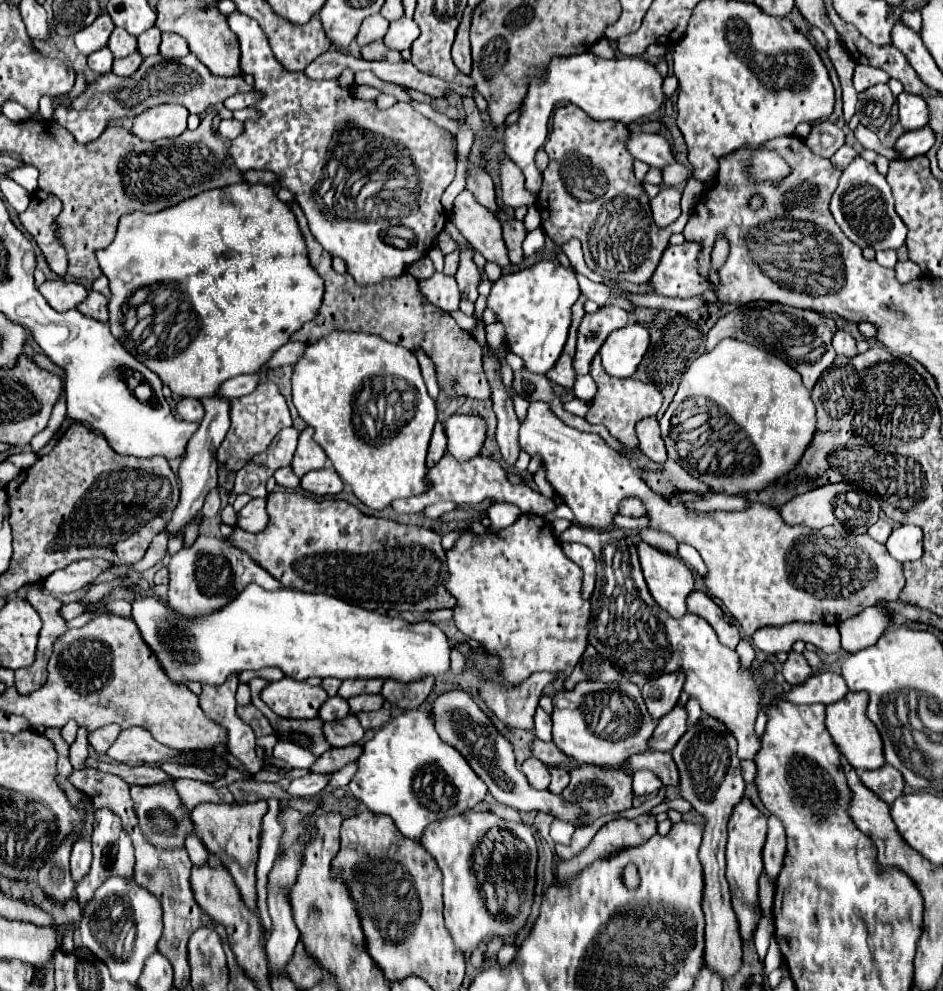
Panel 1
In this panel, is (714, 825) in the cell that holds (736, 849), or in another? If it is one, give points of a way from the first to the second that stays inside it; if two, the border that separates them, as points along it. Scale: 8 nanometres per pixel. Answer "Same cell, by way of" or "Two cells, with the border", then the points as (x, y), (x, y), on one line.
Two cells, with the border (744, 795), (741, 801), (735, 804), (729, 818), (728, 840), (725, 852), (727, 859), (726, 876), (731, 904), (739, 923), (739, 929)

